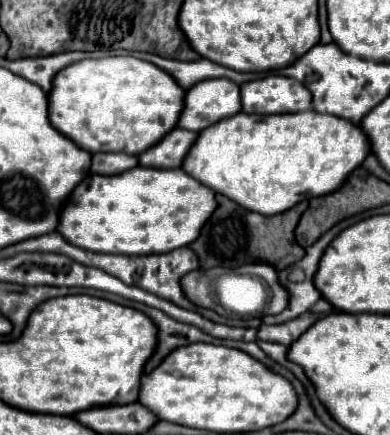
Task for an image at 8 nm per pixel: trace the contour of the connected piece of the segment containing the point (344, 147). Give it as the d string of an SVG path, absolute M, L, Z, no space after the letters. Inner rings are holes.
M311 109L287 115L239 113L199 133L195 147L183 161L183 171L249 211L277 215L301 199L329 195L339 189L369 153L369 139L361 125L343 117Z

